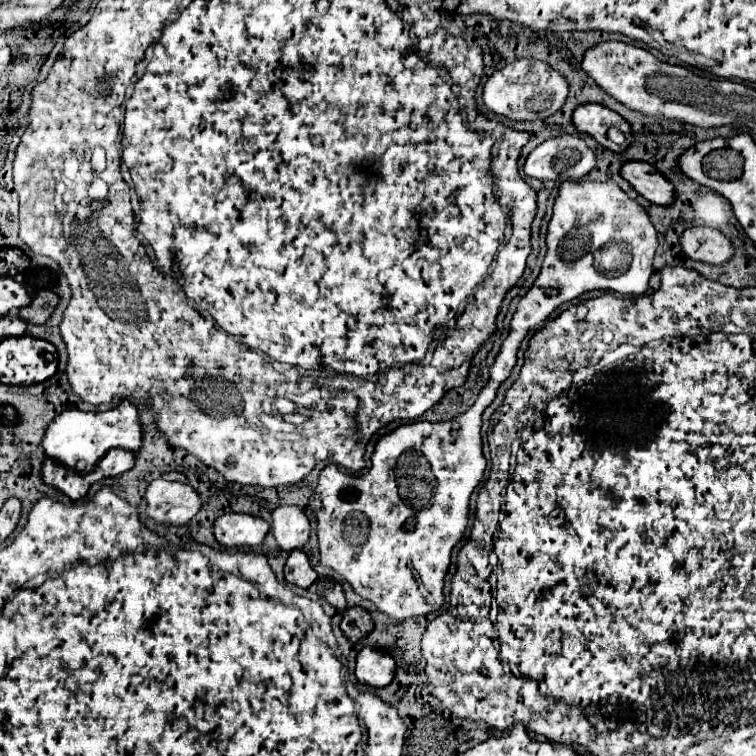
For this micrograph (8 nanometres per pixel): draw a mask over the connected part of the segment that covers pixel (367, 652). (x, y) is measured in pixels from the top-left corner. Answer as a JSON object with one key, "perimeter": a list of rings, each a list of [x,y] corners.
{"perimeter":[[[363,646],[357,654],[355,676],[361,684],[367,684],[371,688],[383,688],[391,684],[395,676],[395,660],[383,648]]]}

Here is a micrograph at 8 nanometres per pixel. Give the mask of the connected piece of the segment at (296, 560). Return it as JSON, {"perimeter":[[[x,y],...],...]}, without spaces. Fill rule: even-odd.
{"perimeter":[[[293,550],[285,564],[285,580],[299,588],[309,588],[317,580],[317,572],[311,568],[311,562],[303,550]]]}

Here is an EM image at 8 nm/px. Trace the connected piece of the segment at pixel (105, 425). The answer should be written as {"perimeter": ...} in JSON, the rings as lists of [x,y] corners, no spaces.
{"perimeter":[[[123,400],[117,407],[104,412],[81,410],[63,412],[47,428],[43,438],[43,448],[49,458],[65,464],[71,470],[81,468],[85,472],[91,472],[111,448],[137,452],[141,448],[141,442],[143,442],[143,426],[139,420],[139,410],[129,400]]]}

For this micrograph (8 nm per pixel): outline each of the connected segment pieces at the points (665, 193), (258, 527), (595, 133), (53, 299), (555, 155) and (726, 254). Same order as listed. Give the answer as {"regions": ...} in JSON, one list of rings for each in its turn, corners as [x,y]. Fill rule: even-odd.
{"regions":[[[[625,162],[621,168],[621,176],[653,204],[669,206],[675,200],[673,184],[647,162]]],[[[223,514],[213,526],[215,538],[223,546],[247,546],[253,548],[263,542],[269,532],[269,524],[263,518],[251,514]]],[[[583,104],[573,112],[573,124],[577,126],[579,132],[593,136],[603,148],[611,152],[625,152],[629,142],[631,142],[631,126],[627,120],[623,120],[617,112],[601,106],[601,104]],[[615,126],[619,128],[625,136],[627,142],[623,146],[617,146],[613,140],[609,140],[607,130]]],[[[41,290],[33,294],[33,302],[27,308],[19,310],[19,316],[23,316],[23,320],[27,320],[29,324],[45,324],[45,320],[49,320],[57,304],[59,304],[59,296],[55,292]]],[[[561,134],[539,144],[525,162],[525,174],[539,180],[581,180],[595,166],[595,154],[583,138]]],[[[689,228],[679,238],[683,254],[691,260],[699,260],[705,264],[725,264],[733,258],[735,250],[727,236],[723,236],[715,228]]]]}

